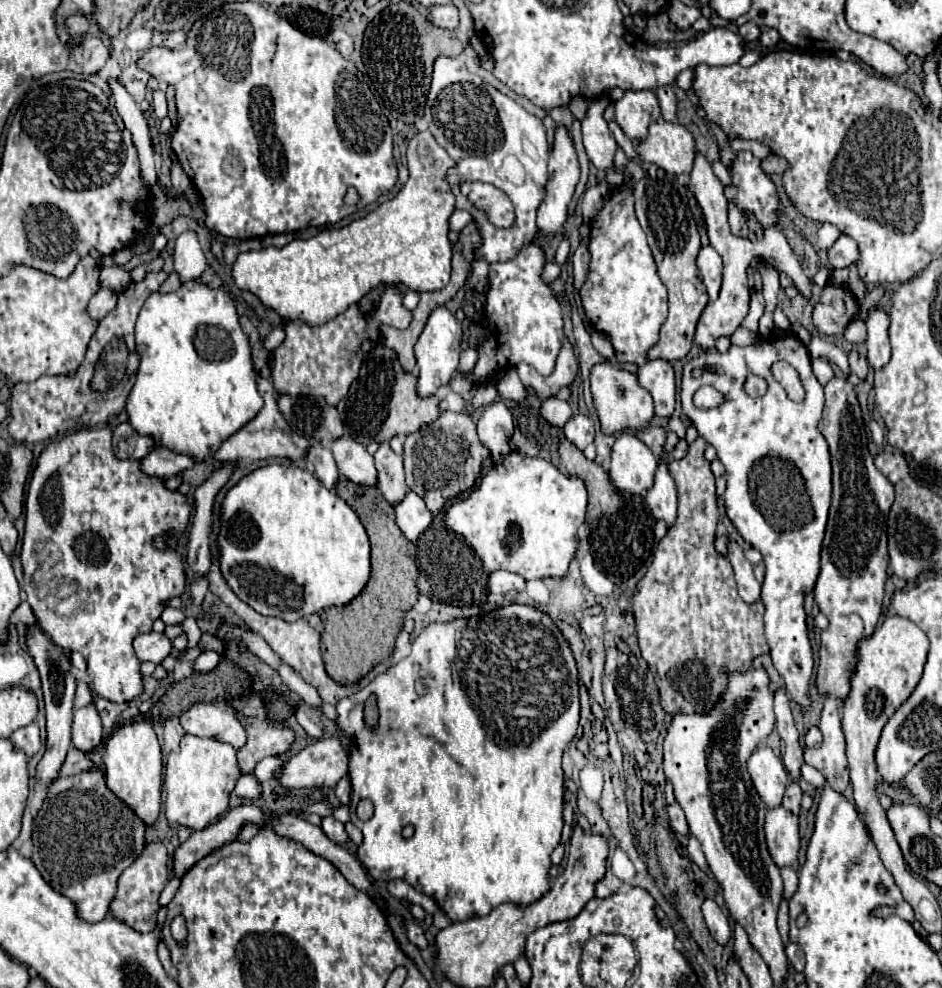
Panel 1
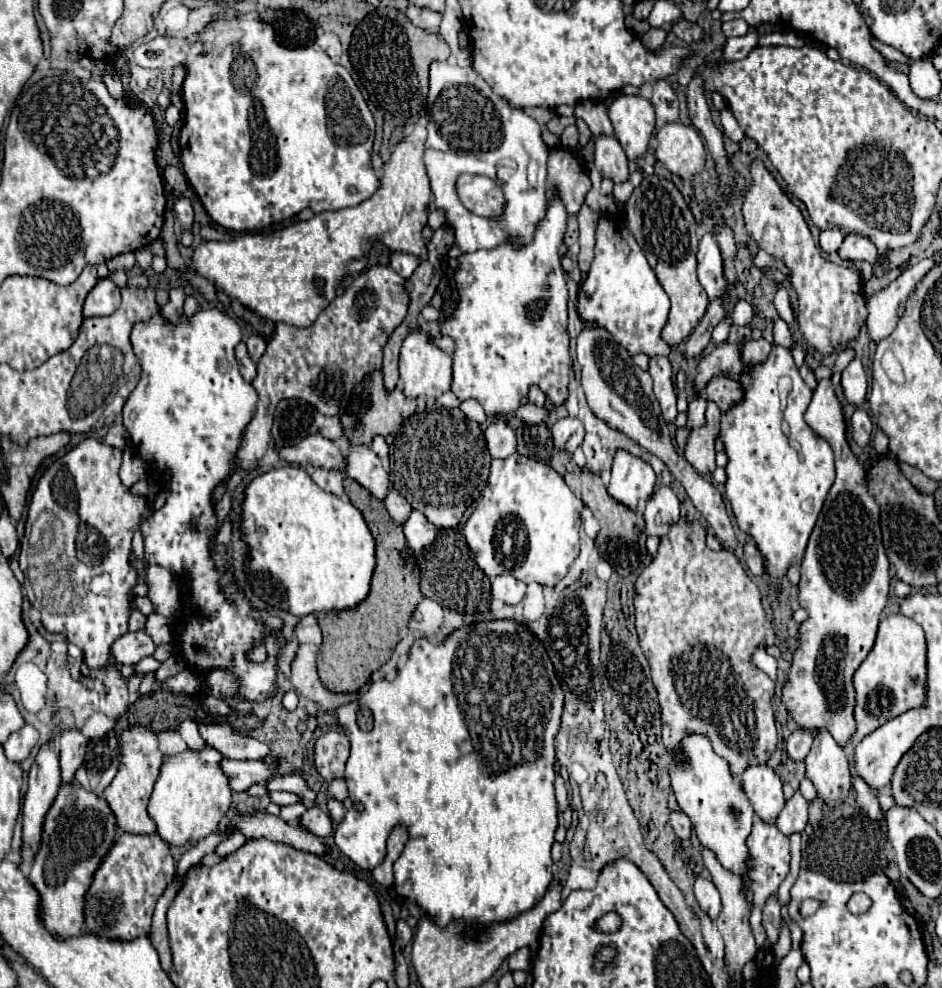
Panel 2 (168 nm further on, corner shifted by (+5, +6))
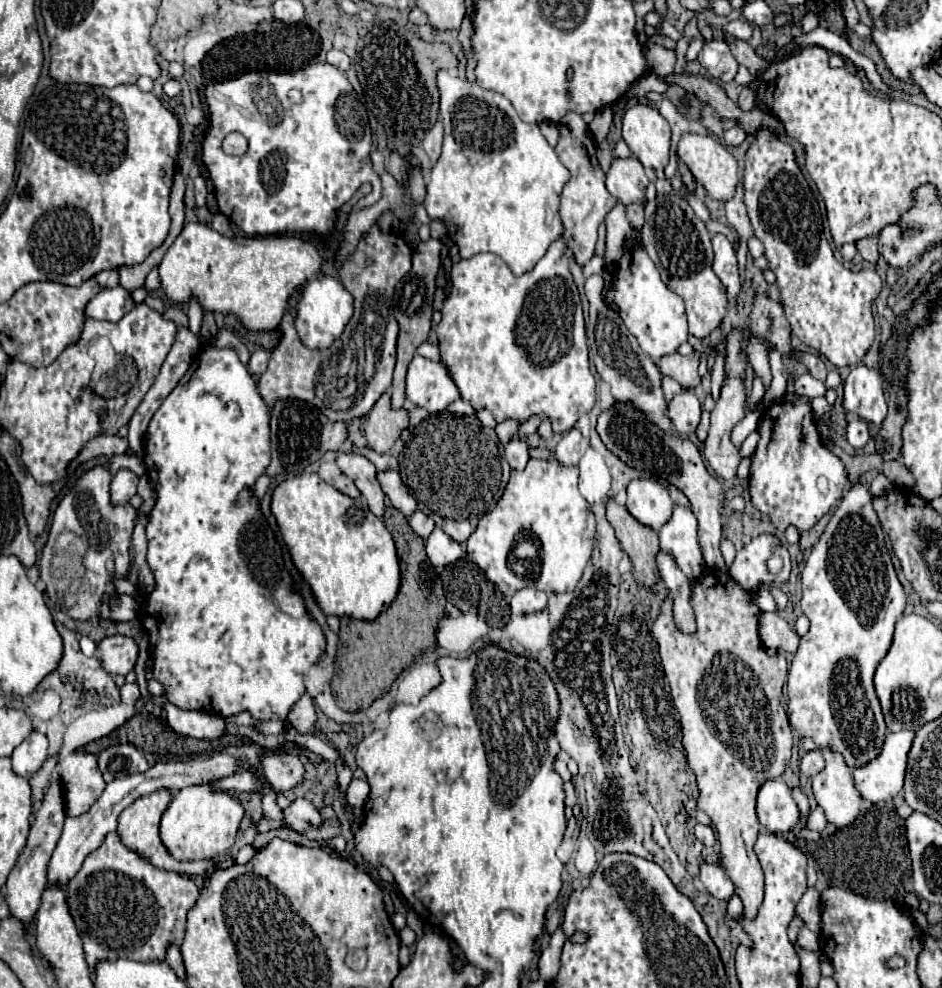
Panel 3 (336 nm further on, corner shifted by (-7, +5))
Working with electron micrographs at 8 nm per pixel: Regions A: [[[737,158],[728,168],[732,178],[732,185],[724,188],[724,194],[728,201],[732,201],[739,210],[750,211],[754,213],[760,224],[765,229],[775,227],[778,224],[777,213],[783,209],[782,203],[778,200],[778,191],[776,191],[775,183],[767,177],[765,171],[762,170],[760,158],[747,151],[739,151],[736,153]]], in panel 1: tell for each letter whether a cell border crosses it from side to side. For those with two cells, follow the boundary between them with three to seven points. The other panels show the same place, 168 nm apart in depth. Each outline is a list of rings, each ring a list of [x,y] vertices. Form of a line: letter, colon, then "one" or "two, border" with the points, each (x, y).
A: one

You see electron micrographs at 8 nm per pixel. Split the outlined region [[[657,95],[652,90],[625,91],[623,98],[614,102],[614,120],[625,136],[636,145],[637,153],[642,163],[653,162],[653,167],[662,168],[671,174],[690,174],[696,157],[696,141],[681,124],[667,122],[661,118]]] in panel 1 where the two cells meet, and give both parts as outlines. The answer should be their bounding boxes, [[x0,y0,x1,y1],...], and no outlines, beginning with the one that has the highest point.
[[614,90,661,144],[636,119,696,174]]

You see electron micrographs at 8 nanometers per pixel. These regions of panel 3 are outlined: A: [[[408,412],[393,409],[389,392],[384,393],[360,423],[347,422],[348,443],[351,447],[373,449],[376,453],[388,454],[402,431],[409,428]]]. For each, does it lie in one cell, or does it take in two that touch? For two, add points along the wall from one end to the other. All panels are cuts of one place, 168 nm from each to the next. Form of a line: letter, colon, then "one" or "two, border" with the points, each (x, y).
A: one

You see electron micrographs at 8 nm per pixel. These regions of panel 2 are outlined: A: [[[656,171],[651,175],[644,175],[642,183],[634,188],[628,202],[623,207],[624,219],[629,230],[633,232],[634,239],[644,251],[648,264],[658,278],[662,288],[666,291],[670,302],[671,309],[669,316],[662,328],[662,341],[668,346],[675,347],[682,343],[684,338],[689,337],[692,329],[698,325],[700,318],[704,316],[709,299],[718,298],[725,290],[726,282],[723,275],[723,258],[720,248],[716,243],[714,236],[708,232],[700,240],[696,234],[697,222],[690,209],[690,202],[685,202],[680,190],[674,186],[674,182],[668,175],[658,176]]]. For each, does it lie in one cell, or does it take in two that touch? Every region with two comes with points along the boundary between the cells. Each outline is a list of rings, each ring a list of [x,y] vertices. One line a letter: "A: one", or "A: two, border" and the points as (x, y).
A: two, border (699, 239), (695, 253), (696, 276), (708, 299)

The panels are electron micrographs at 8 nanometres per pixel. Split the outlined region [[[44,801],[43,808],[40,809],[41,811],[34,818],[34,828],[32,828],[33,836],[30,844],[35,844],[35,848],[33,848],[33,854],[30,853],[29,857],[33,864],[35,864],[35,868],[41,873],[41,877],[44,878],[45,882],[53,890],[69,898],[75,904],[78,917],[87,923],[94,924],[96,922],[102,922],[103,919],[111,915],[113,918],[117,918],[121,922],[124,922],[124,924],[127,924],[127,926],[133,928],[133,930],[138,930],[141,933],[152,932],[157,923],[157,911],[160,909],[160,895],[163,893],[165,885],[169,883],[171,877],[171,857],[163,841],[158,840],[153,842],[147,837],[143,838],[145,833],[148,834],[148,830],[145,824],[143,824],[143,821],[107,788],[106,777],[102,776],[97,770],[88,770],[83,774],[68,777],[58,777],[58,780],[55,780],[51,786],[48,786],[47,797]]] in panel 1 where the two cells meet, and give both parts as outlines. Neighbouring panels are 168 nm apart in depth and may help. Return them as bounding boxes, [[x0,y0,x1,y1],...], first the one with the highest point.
[[29,770,148,923],[109,841,171,933]]

